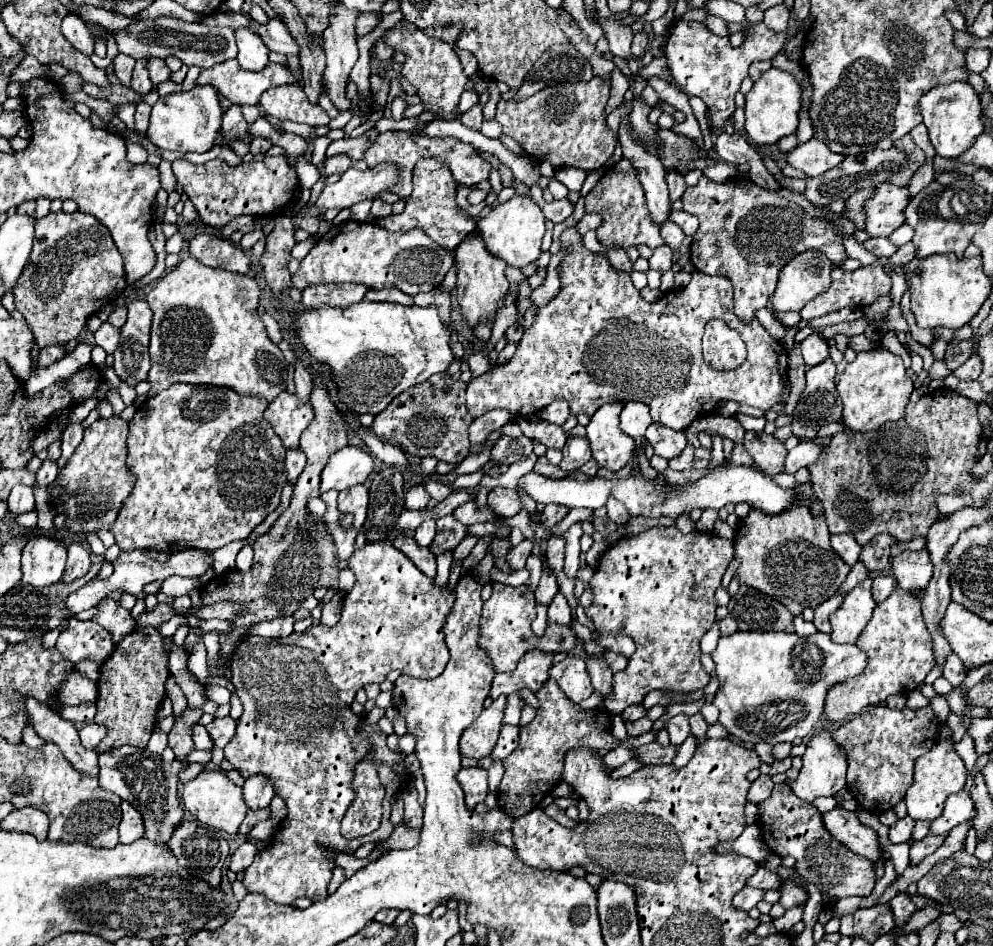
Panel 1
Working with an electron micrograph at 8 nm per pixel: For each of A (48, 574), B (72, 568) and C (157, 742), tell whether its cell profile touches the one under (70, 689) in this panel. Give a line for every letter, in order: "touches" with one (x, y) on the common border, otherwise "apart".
A: apart
B: apart
C: apart

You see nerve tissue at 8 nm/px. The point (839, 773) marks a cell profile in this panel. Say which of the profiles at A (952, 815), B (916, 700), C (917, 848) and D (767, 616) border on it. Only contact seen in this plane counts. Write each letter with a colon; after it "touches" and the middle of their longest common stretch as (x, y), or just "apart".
A: apart
B: apart
C: apart
D: apart

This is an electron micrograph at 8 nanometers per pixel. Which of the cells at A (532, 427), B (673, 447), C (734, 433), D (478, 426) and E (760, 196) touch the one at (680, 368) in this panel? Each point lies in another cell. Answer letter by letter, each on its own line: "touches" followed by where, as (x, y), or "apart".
A: touches (528, 415)
B: touches (668, 426)
C: touches (694, 420)
D: touches (497, 408)
E: touches (732, 289)

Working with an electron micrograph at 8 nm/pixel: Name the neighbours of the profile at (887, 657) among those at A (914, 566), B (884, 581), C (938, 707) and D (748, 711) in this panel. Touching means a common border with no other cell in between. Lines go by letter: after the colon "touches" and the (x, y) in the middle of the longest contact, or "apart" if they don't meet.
A: touches (903, 589)
B: touches (888, 596)
C: apart
D: touches (849, 677)

